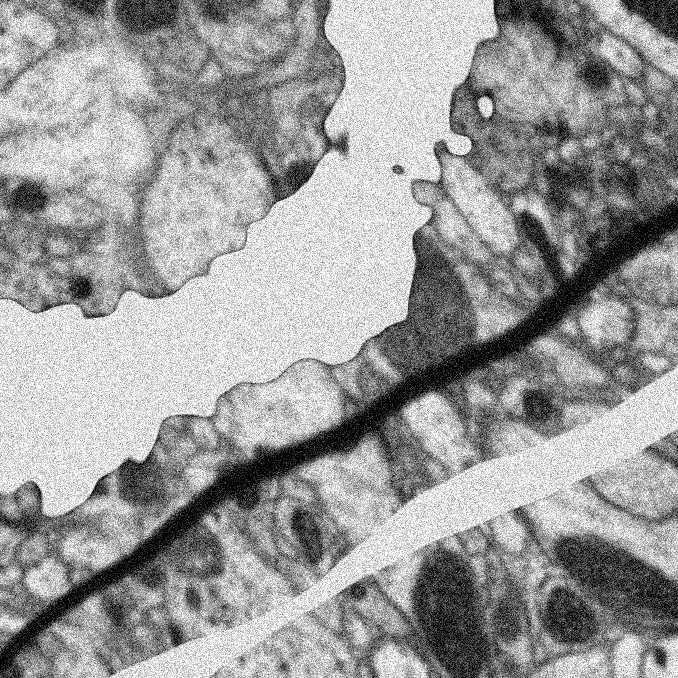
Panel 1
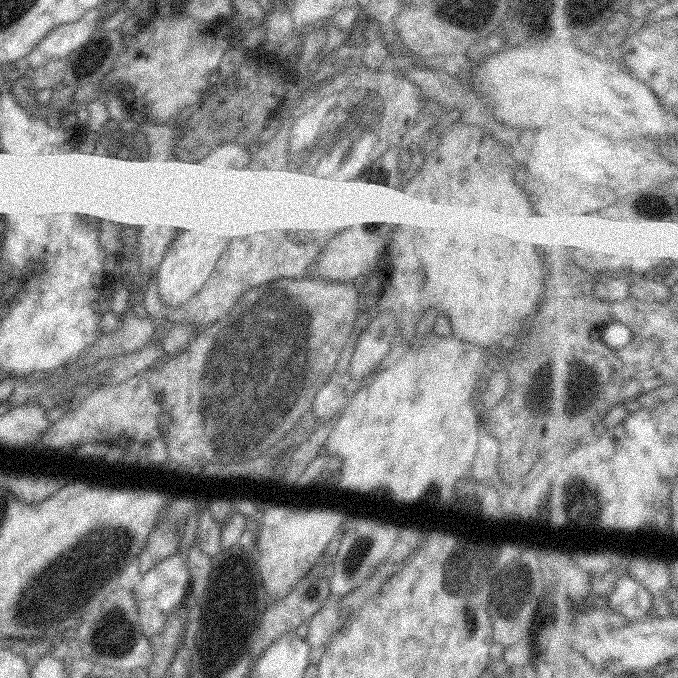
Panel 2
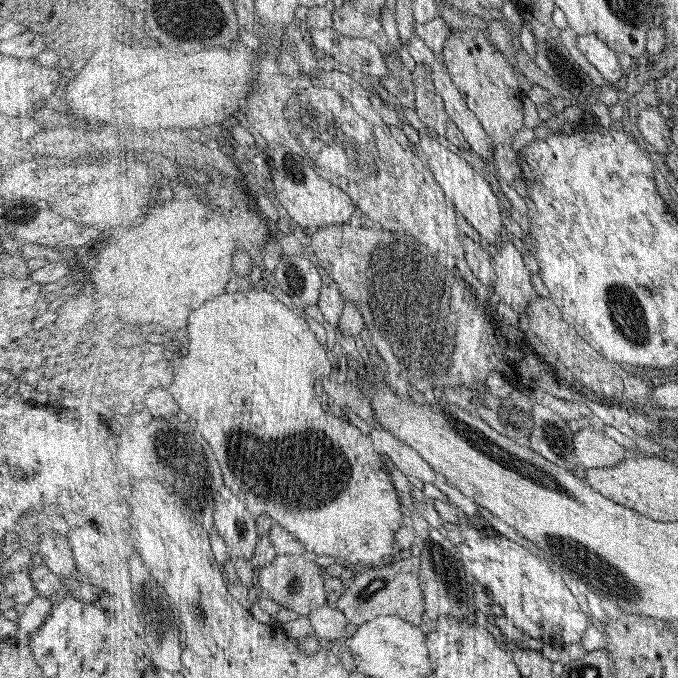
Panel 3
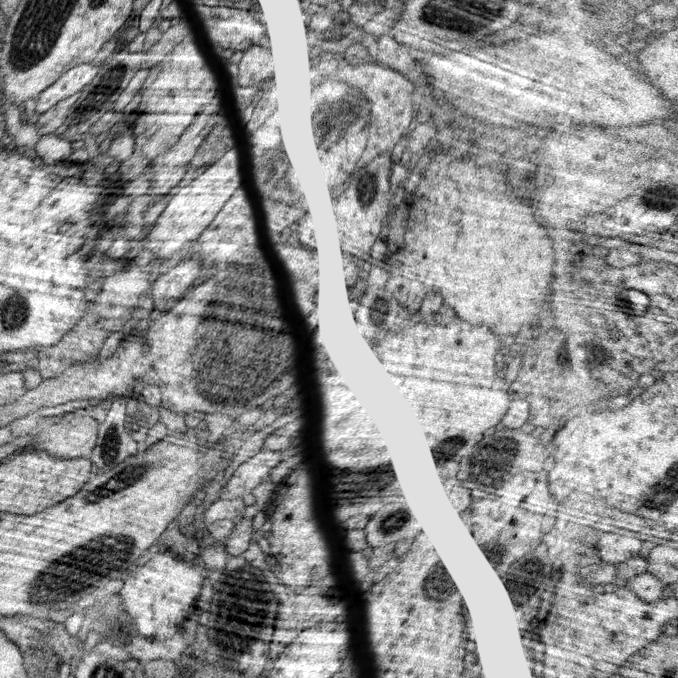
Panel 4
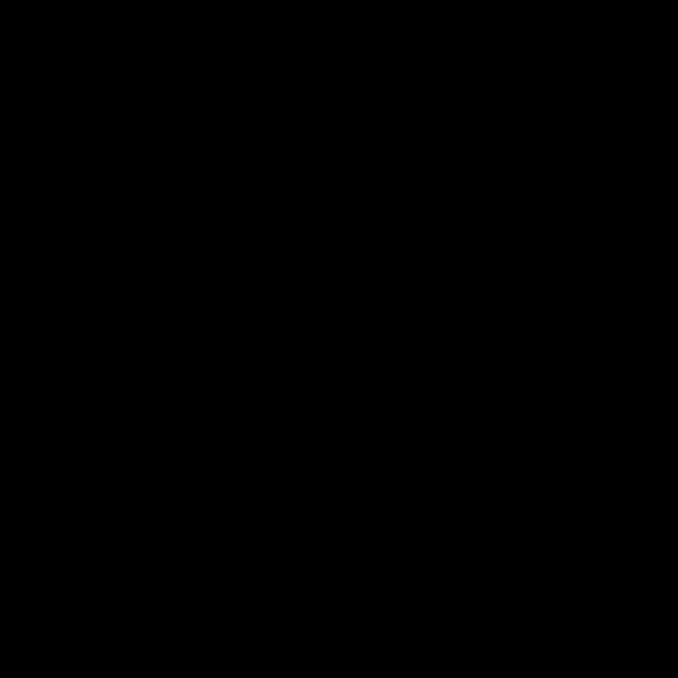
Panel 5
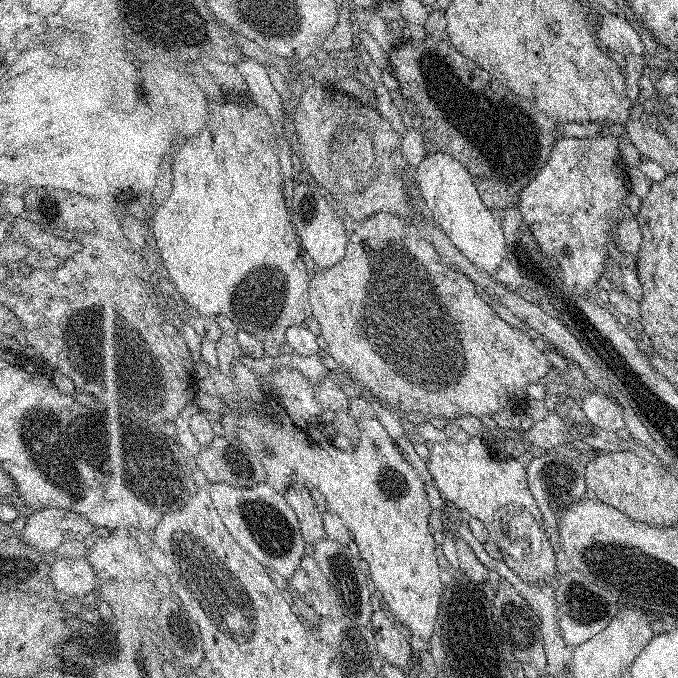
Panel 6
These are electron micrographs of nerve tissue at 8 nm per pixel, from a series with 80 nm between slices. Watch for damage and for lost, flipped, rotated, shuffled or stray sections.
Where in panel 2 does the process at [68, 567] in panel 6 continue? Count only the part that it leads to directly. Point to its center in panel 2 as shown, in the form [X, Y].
[628, 599]

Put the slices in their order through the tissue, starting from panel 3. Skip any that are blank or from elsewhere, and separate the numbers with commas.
3, 4, 2, 1, 6

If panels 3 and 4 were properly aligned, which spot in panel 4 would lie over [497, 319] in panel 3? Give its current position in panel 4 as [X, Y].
[159, 325]

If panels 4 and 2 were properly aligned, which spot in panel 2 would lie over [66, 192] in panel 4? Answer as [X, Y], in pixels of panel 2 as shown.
[93, 148]

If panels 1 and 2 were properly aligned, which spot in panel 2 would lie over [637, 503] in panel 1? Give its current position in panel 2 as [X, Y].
[42, 488]

